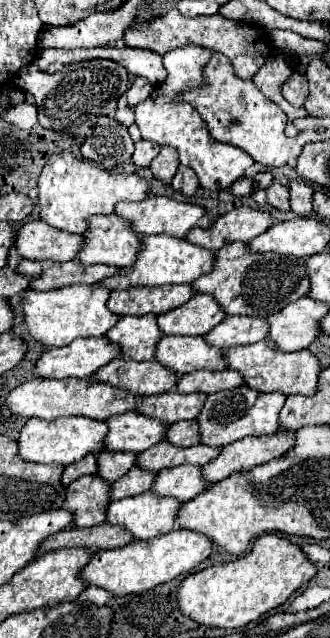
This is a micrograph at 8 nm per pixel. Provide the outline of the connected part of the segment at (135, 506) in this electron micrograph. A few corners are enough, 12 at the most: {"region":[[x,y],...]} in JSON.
{"region":[[152,492],[110,502],[106,522],[136,540],[174,530],[182,502]]}

